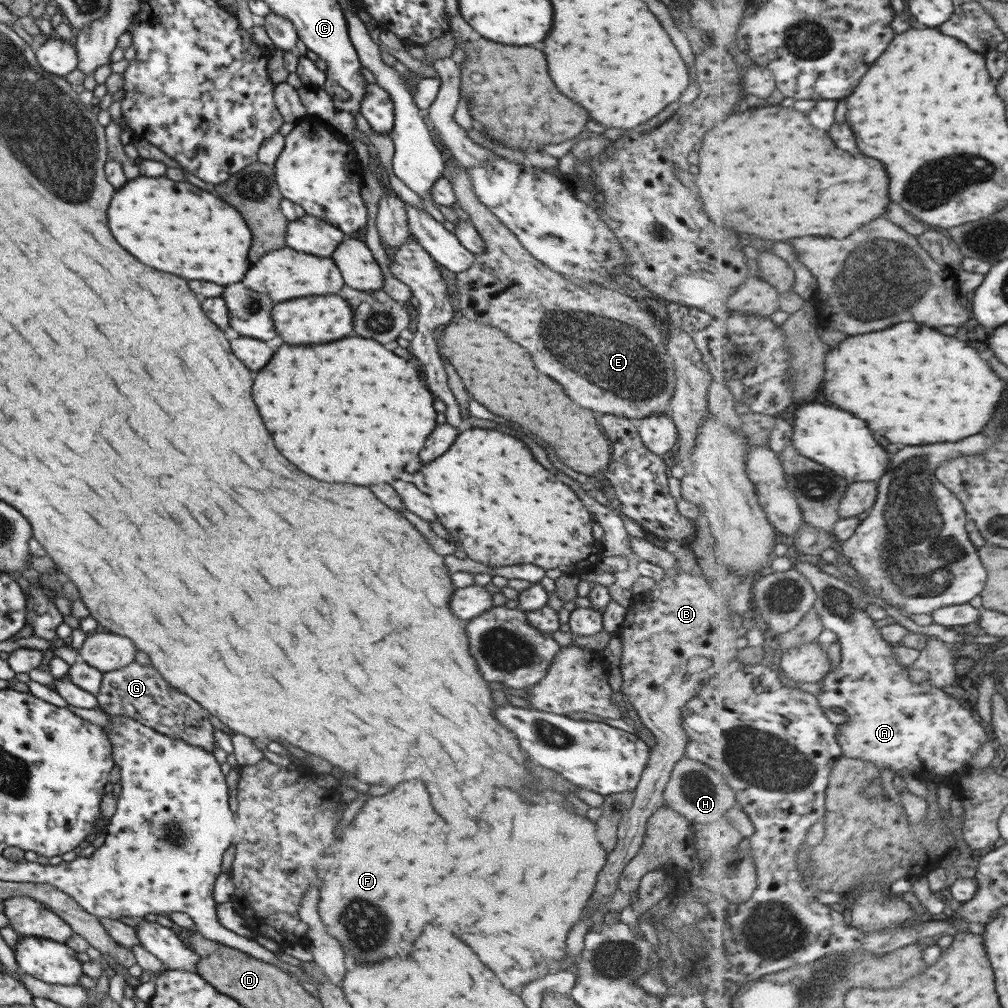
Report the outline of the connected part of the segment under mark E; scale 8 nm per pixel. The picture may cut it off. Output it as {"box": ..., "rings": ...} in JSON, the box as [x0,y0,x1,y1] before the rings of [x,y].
{"box":[445,166,676,418],"rings":[[[458,166],[455,167],[456,171],[446,171],[445,177],[453,185],[454,195],[456,195],[456,202],[461,206],[461,208],[467,212],[470,216],[471,222],[474,228],[478,231],[478,234],[484,239],[484,252],[480,254],[474,254],[474,262],[472,262],[470,268],[464,272],[458,272],[456,274],[456,286],[458,286],[456,293],[454,295],[458,296],[459,304],[456,305],[460,314],[464,318],[470,316],[470,320],[474,322],[482,322],[482,324],[490,324],[494,328],[500,328],[504,330],[514,342],[518,342],[520,346],[524,346],[534,362],[536,362],[536,368],[554,378],[556,382],[560,382],[566,390],[566,394],[570,396],[572,402],[576,402],[578,406],[582,408],[590,408],[594,412],[602,412],[602,414],[614,414],[614,416],[624,416],[624,418],[646,418],[646,416],[654,416],[654,414],[671,414],[671,398],[673,395],[673,390],[676,386],[676,373],[674,366],[672,366],[672,357],[668,355],[665,348],[664,337],[666,332],[661,326],[661,319],[649,311],[648,306],[642,306],[643,302],[639,302],[636,299],[628,295],[619,293],[618,291],[611,288],[604,288],[604,286],[599,286],[598,284],[582,284],[576,283],[569,280],[562,274],[552,270],[549,266],[546,266],[543,262],[540,262],[536,257],[532,256],[524,248],[524,245],[516,238],[516,235],[495,215],[492,211],[488,210],[478,198],[476,194],[472,192],[471,183],[468,177],[468,169]]]}

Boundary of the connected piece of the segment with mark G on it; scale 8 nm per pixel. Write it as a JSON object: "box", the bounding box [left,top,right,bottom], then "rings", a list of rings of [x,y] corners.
{"box":[95,662,215,752],"rings":[[[132,662],[121,670],[106,672],[100,690],[95,695],[100,710],[110,716],[128,716],[160,734],[184,740],[192,746],[200,746],[206,752],[214,752],[215,727],[210,723],[210,713],[200,703],[164,680],[153,666]]]}

